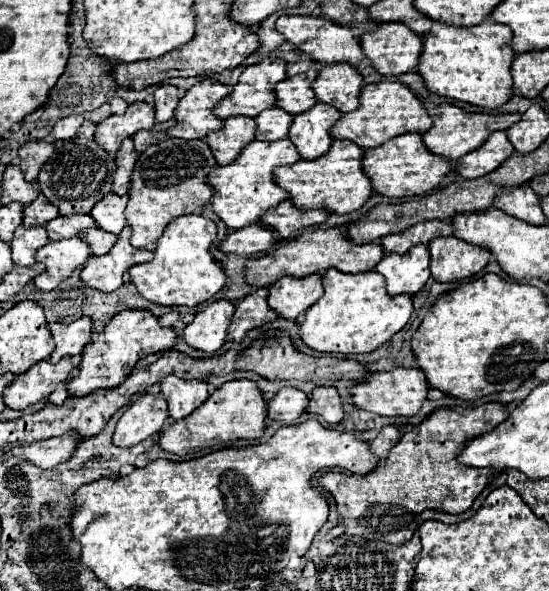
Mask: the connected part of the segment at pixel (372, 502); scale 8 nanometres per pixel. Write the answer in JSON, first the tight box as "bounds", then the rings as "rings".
{"bounds":[320,402,508,544],"rings":[[[488,402],[476,408],[440,408],[432,416],[426,418],[420,426],[406,432],[402,436],[402,442],[390,450],[390,456],[384,464],[378,464],[378,468],[366,476],[352,476],[352,474],[340,474],[340,472],[328,472],[320,478],[320,486],[328,490],[336,504],[340,522],[346,526],[346,536],[364,536],[370,540],[384,540],[390,544],[402,544],[408,542],[414,534],[416,518],[426,510],[442,510],[448,514],[462,514],[466,512],[472,502],[478,498],[478,494],[488,486],[490,478],[494,476],[492,468],[466,468],[456,458],[462,452],[462,446],[476,436],[482,436],[490,430],[494,430],[500,422],[508,418],[508,410],[500,402]]]}

